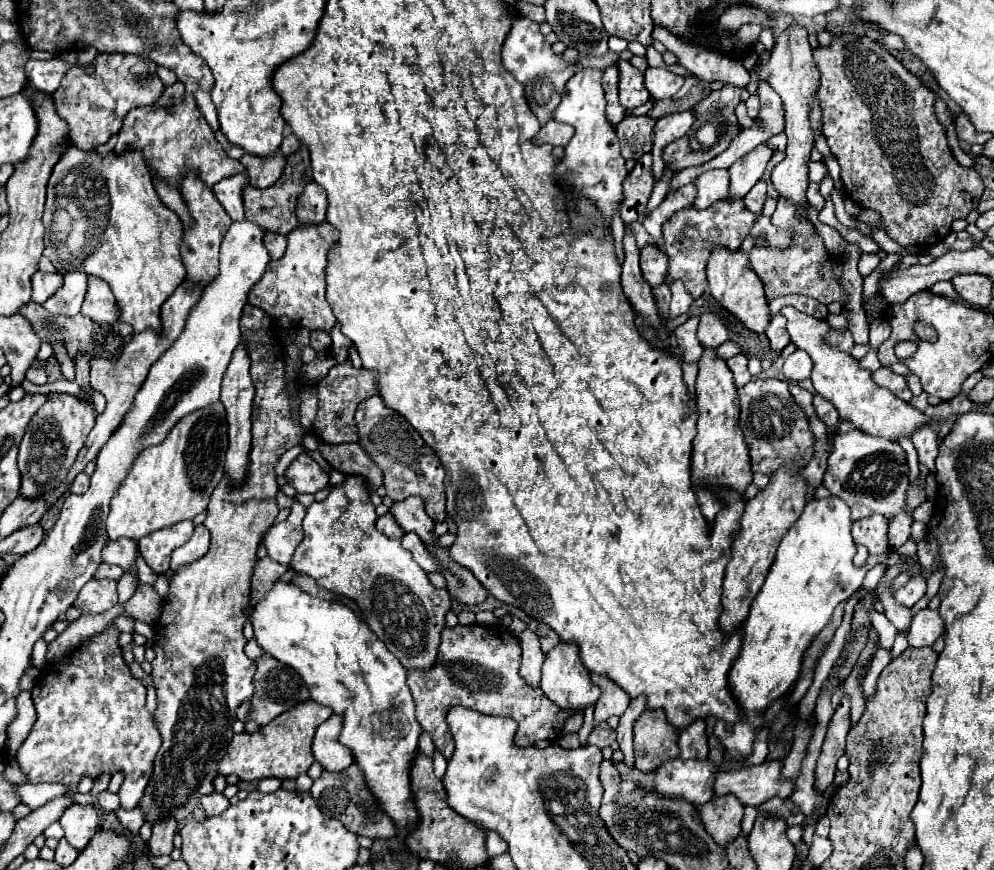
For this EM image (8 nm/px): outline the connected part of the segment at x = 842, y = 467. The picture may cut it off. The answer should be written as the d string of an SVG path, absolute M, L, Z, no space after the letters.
M847 419L837 421L837 431L833 435L833 451L827 459L827 471L823 485L831 495L841 497L849 507L853 519L863 519L869 515L883 515L889 521L907 509L907 489L909 477L905 467L905 451L897 441L889 441L879 435L869 435L853 427Z

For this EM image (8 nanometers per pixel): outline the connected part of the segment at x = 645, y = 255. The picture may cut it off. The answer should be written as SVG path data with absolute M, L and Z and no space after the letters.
M647 245L641 249L641 271L645 281L655 289L667 281L667 255L655 247Z

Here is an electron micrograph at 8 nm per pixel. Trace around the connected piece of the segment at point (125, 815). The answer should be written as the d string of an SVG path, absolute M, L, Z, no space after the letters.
M137 807L137 809L131 809L131 811L117 809L117 811L113 811L113 813L117 815L119 823L121 823L127 831L131 831L133 835L137 835L137 833L139 833L139 829L141 829L141 825L145 823L145 819L143 819L143 815L141 815L141 809L139 809L139 807Z

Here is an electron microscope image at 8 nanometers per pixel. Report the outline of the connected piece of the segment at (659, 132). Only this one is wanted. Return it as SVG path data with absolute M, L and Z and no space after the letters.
M691 111L671 113L671 115L665 115L665 117L655 121L655 127L653 127L653 149L651 149L655 181L661 178L663 167L665 167L663 149L669 143L677 141L679 137L683 137L689 131L691 125L693 125L693 113Z

